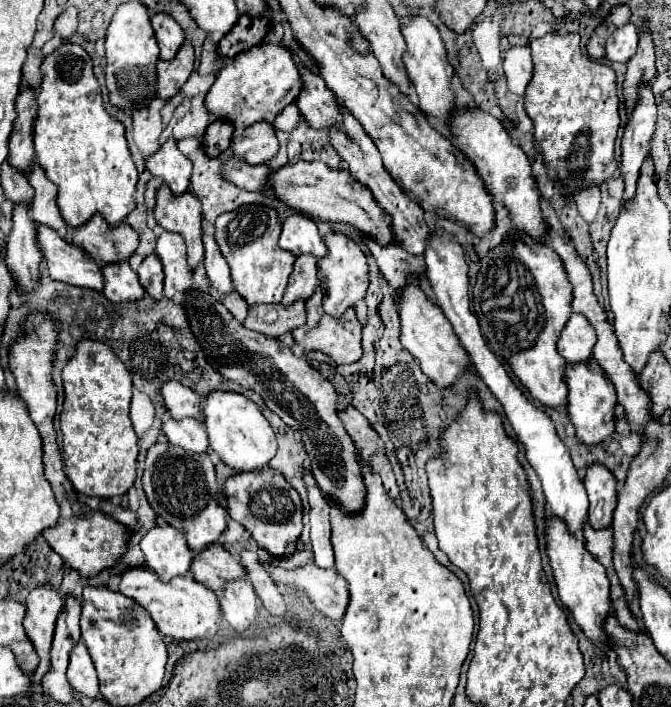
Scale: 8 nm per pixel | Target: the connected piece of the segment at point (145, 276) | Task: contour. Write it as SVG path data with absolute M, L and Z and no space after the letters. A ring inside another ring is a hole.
M148 255L142 261L142 265L138 267L138 277L140 277L140 285L144 287L144 291L154 301L158 301L162 297L162 279L164 279L160 259L154 257L154 255Z

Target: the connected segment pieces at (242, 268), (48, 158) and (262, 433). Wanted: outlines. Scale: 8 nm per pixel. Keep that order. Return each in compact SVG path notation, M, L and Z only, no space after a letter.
M242 205L242 209L222 213L214 227L214 239L218 241L218 247L230 265L234 289L244 297L244 301L250 307L258 303L282 301L296 257L278 247L282 225L278 221L276 209L266 205Z
M62 43L54 53L46 55L40 69L42 83L36 93L38 113L34 121L34 149L38 165L44 169L46 177L58 185L58 207L62 217L70 227L78 227L94 213L102 213L110 225L118 225L136 207L134 189L138 181L138 173L124 137L124 125L106 113L100 85L92 73L92 61L80 45Z
M212 391L204 405L206 431L210 437L210 447L220 455L220 459L244 473L244 471L264 471L276 453L276 437L270 423L260 413L258 405L234 391Z

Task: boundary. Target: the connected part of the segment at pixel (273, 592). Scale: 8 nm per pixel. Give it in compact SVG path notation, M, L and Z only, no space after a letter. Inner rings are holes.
M242 551L242 565L248 571L248 579L252 581L256 595L260 597L262 605L266 607L268 613L276 615L276 617L284 617L286 615L286 603L276 587L276 583L270 579L266 567L258 561L258 555L254 551Z

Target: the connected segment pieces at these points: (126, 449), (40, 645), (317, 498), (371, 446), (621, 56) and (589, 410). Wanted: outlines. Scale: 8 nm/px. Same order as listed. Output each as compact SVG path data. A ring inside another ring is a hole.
M80 341L76 353L68 359L62 369L64 385L64 405L60 413L62 449L64 449L64 473L78 493L88 497L116 497L124 495L136 477L136 457L138 457L138 437L130 421L130 397L132 397L132 377L128 369L118 361L114 351L100 341Z
M36 587L26 599L26 617L24 617L24 631L32 641L40 663L38 669L30 675L32 687L40 685L42 677L50 669L50 645L54 635L54 623L62 609L64 597L52 587Z
M304 467L304 481L308 487L308 501L310 501L310 541L314 563L322 569L334 569L334 551L330 543L330 507L322 497L322 491L314 487L314 479L310 475L310 467Z
M346 405L344 409L338 409L338 417L342 419L344 427L348 429L348 435L354 439L360 457L364 461L368 461L376 473L380 473L386 493L392 499L400 499L398 485L396 485L396 479L392 473L392 465L386 457L384 441L374 431L374 427L366 421L366 417L354 405Z
M628 23L624 27L618 27L606 41L606 59L608 61L618 61L626 63L634 53L638 45L638 35L636 35L636 25Z
M590 359L566 367L568 385L568 417L576 427L576 435L584 445L598 445L616 433L616 391L600 365Z

